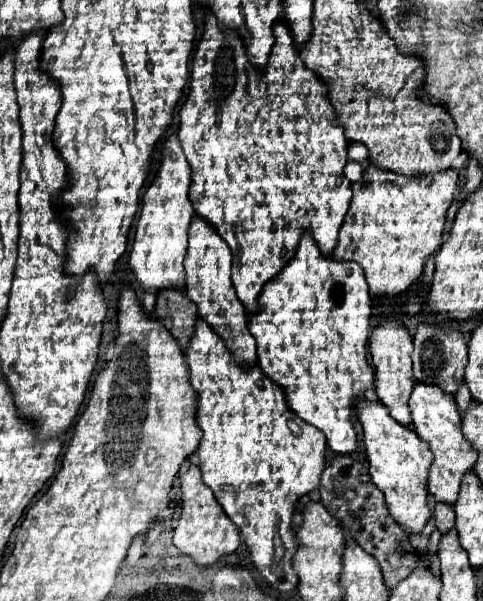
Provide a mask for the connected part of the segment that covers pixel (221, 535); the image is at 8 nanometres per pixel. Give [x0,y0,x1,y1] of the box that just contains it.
[174,466,240,566]

